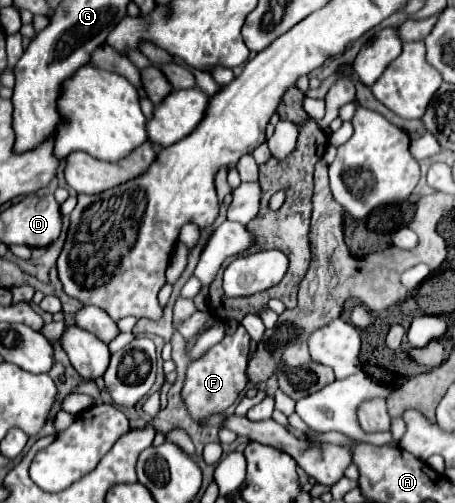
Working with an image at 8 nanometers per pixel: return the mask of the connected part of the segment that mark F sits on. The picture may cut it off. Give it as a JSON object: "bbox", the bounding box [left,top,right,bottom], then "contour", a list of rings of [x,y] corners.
{"bbox":[183,326,249,420],"contour":[[[239,326],[233,334],[225,336],[217,346],[213,346],[201,360],[191,362],[183,386],[183,400],[187,404],[189,414],[195,420],[201,420],[211,414],[221,414],[237,400],[237,396],[247,384],[245,376],[247,356],[249,356],[249,334],[247,330],[243,330],[243,326]]]}

